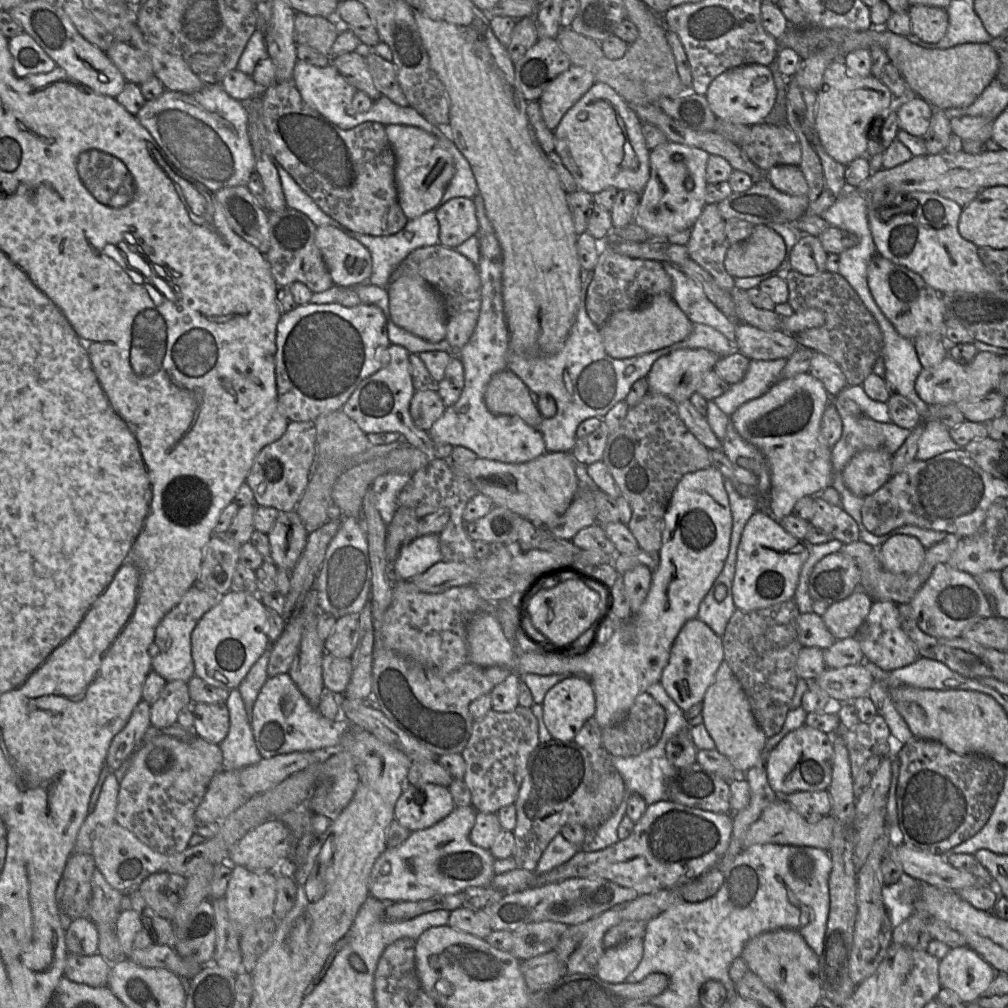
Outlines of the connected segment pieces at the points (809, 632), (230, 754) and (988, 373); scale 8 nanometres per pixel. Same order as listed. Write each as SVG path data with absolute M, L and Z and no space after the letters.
M800 613L798 618L798 637L803 647L817 647L825 650L836 639L826 627L823 619L816 613Z
M230 690L225 703L229 711L230 726L227 736L219 744L223 757L223 769L235 771L257 764L262 756L257 749L250 716L239 690Z
M978 352L967 364L960 364L946 357L939 365L923 368L915 381L915 391L928 406L956 404L968 399L980 399L995 391L1003 376L1001 357L991 352Z

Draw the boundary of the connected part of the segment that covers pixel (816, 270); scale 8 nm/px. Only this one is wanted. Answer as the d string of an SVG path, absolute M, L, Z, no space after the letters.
M800 235L790 255L790 268L805 276L821 274L827 271L827 257L818 236Z

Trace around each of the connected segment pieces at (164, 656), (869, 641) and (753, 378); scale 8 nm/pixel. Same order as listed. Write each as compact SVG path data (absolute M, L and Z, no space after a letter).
M193 585L157 625L154 642L149 647L149 654L152 658L152 670L166 681L182 680L188 682L194 676L191 633L201 617L216 604L219 597L201 586Z
M874 601L854 637L860 645L865 660L885 671L910 665L919 657L912 641L901 627L898 604L892 601Z
M788 359L750 360L744 378L721 396L714 403L728 416L731 416L743 404L761 397L780 378Z

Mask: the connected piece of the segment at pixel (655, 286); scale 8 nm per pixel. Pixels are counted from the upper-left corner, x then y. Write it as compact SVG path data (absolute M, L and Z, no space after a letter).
M603 248L587 290L587 314L597 327L601 327L614 313L637 309L659 294L672 295L672 289L672 279L661 262L634 259L612 248Z

